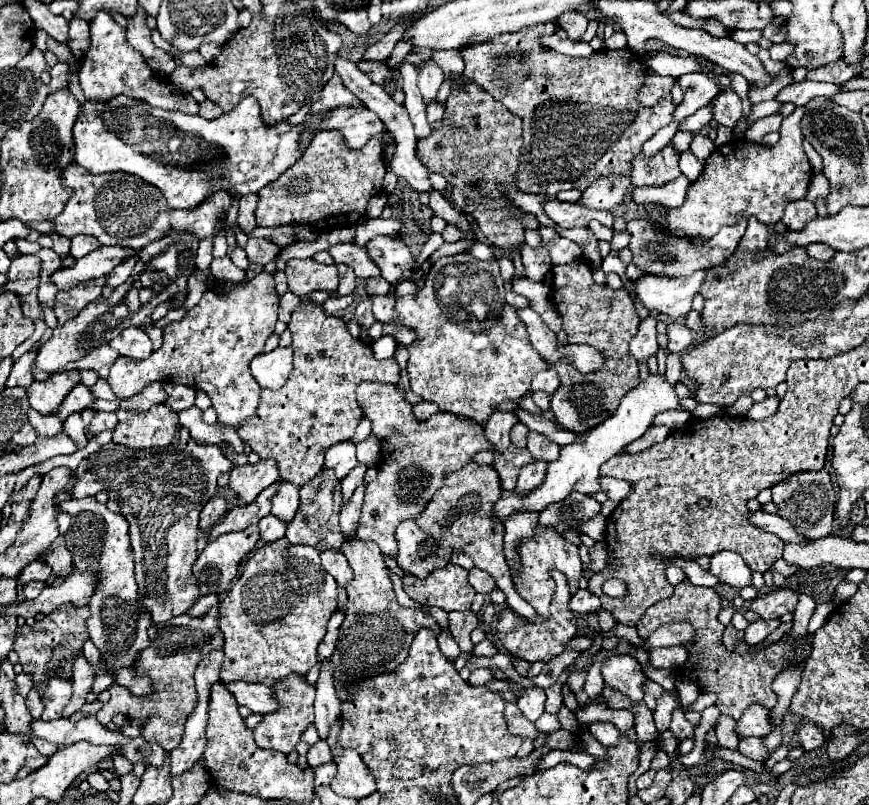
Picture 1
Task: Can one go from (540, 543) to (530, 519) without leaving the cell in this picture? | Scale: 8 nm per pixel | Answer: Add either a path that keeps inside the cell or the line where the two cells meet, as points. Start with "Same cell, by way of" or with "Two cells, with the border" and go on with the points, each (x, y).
Two cells, with the border (514, 572), (518, 571), (518, 565), (520, 564), (517, 554), (519, 542), (533, 537), (537, 522), (539, 522)

